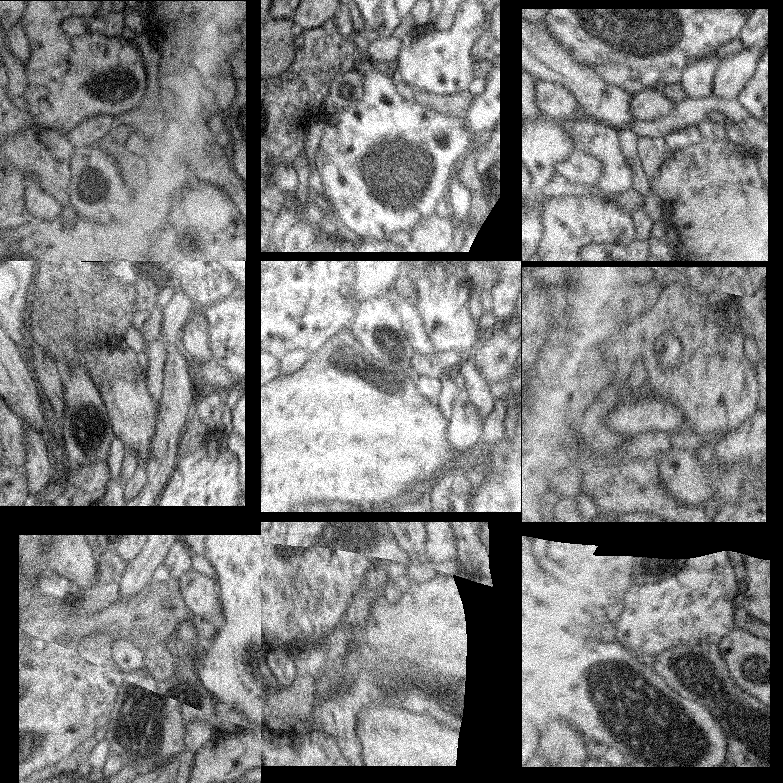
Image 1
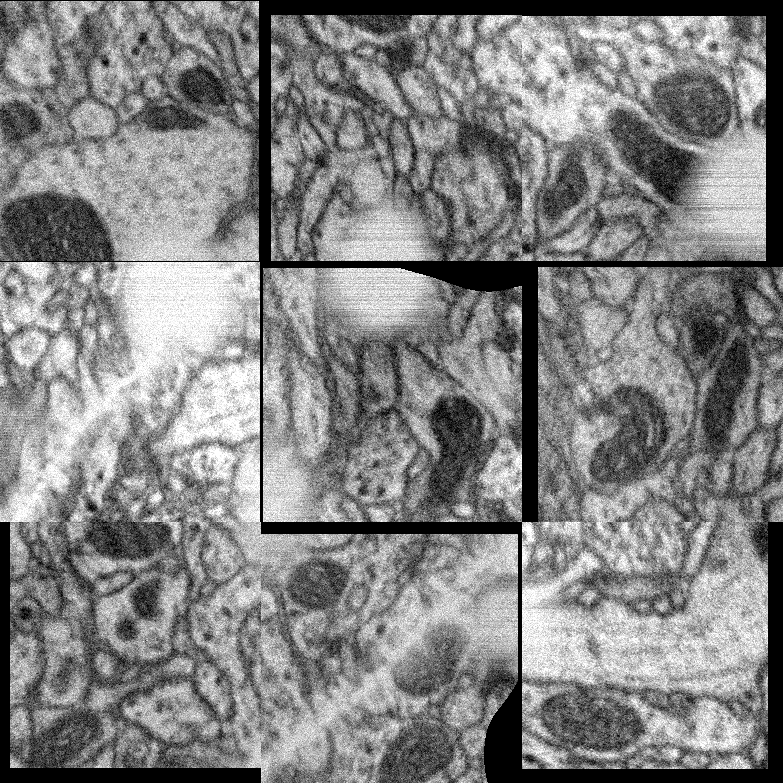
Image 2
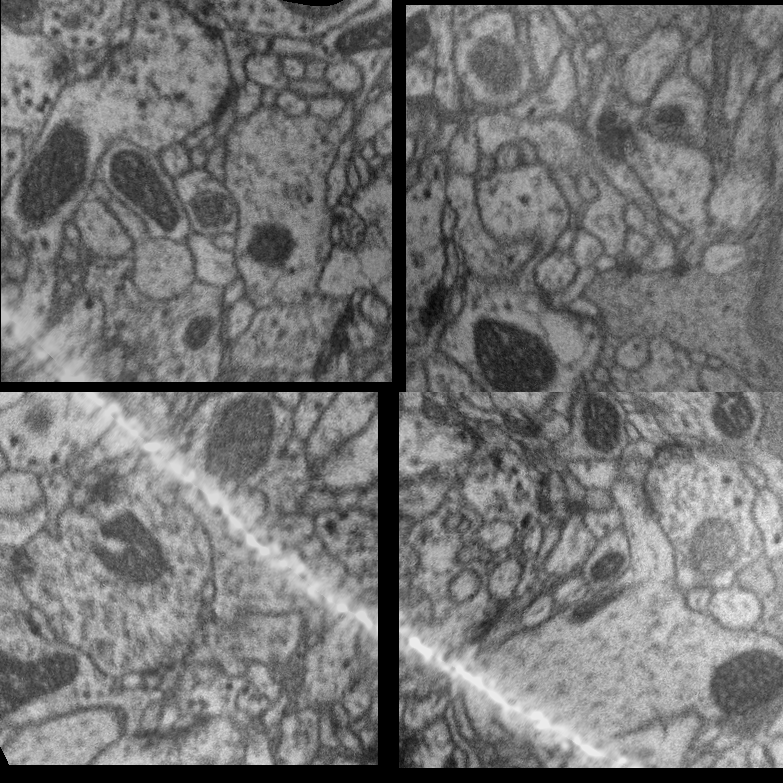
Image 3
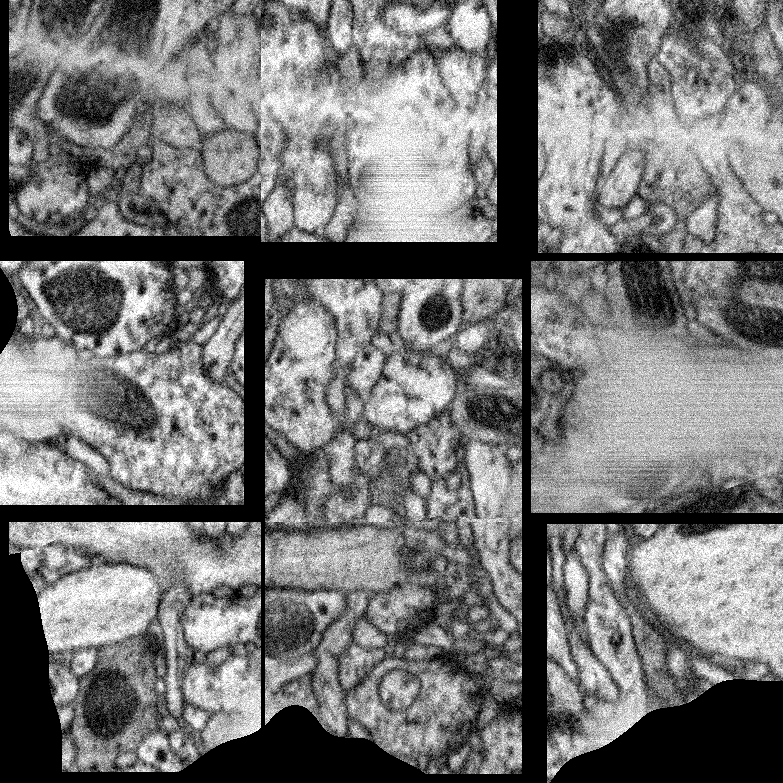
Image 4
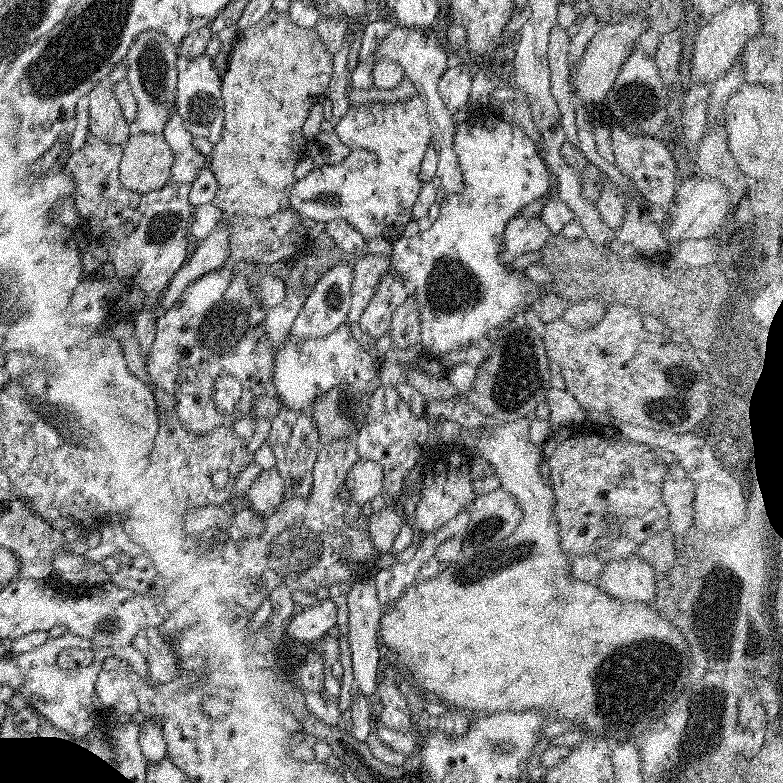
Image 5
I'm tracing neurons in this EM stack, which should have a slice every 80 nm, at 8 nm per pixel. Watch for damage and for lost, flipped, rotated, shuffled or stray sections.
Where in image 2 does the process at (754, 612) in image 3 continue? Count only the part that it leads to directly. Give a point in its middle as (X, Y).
(89, 120)

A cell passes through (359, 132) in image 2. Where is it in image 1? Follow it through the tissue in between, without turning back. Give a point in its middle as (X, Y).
(582, 169)

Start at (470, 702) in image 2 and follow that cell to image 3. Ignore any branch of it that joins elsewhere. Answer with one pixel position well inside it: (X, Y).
(13, 492)

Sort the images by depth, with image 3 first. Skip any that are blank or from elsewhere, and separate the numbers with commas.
3, 5, 1, 4, 2

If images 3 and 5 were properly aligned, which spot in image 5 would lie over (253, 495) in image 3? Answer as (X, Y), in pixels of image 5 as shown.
(231, 384)

